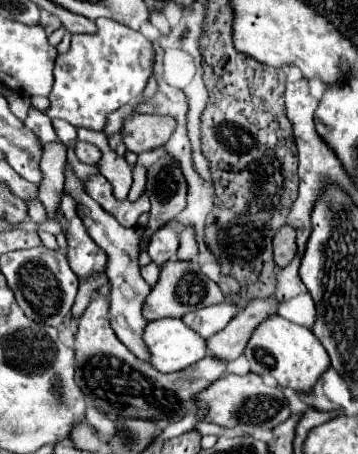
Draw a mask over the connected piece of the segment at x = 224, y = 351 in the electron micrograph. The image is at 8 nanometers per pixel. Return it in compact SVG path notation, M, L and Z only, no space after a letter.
M275 299L251 301L243 311L237 313L237 317L223 331L207 339L209 353L219 357L221 361L237 359L243 353L253 329L257 329L257 325L261 325L261 321L265 321L269 315L275 315L277 307L279 307L279 301Z

